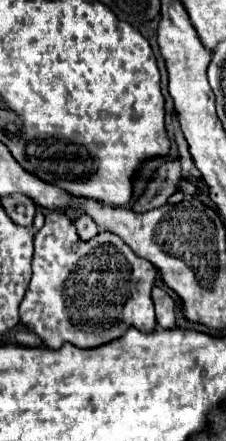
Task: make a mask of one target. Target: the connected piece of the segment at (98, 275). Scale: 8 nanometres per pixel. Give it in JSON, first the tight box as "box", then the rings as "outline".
{"box":[20,212,156,348],"outline":[[[48,212],[46,214],[46,222],[44,226],[38,230],[38,234],[34,236],[34,260],[32,260],[32,268],[34,268],[34,274],[32,274],[32,280],[30,280],[30,286],[26,290],[26,296],[20,304],[20,322],[26,330],[34,332],[36,336],[42,338],[42,342],[48,346],[48,348],[60,348],[64,342],[70,342],[78,348],[94,348],[94,346],[100,346],[100,344],[106,344],[114,338],[120,338],[130,326],[142,330],[142,332],[152,332],[156,328],[156,316],[154,316],[154,300],[152,300],[152,288],[154,288],[154,282],[156,282],[156,268],[152,262],[136,256],[132,252],[132,248],[122,240],[118,238],[116,234],[112,232],[100,232],[96,234],[92,240],[80,240],[78,238],[78,232],[76,232],[76,226],[74,222],[64,216],[62,212]]]}

